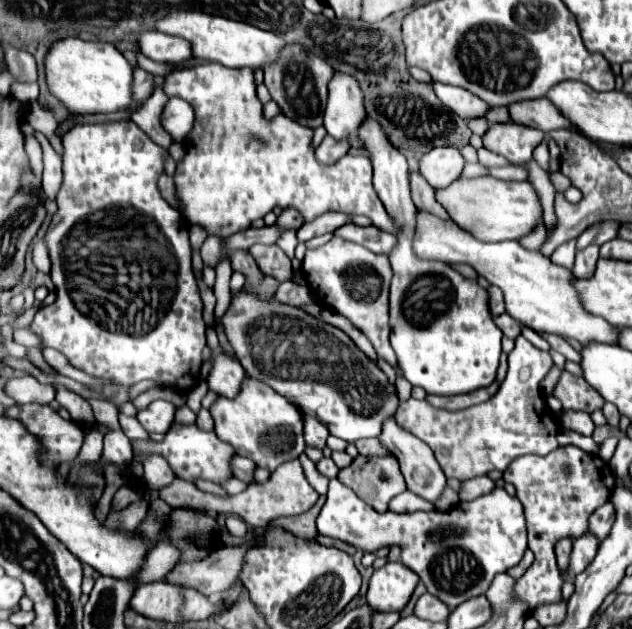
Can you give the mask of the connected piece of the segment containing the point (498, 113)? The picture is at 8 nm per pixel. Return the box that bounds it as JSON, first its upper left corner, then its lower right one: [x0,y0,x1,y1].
[488,108,512,124]

